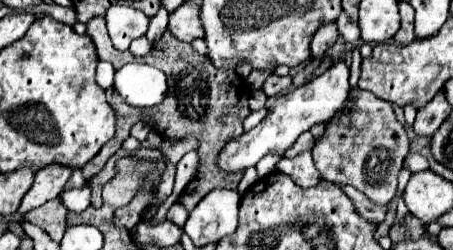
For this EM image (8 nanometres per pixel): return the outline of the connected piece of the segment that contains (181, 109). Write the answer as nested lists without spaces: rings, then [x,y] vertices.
[[[103,26],[103,60],[125,66],[129,62],[141,62],[141,64],[151,64],[167,74],[169,82],[169,94],[167,100],[163,100],[159,106],[145,108],[145,124],[151,126],[151,130],[157,130],[165,140],[183,140],[195,136],[199,140],[199,168],[193,180],[185,186],[185,190],[179,196],[179,204],[185,206],[187,212],[191,212],[199,200],[209,194],[215,188],[231,188],[237,190],[237,184],[243,176],[243,172],[233,172],[227,174],[217,168],[217,154],[223,148],[223,142],[227,142],[231,136],[237,136],[243,132],[243,120],[251,114],[249,108],[249,86],[237,72],[231,70],[217,70],[207,56],[201,56],[193,50],[191,44],[179,42],[173,34],[165,32],[163,38],[153,46],[153,50],[137,58],[131,52],[119,52],[109,40],[107,28]]]

